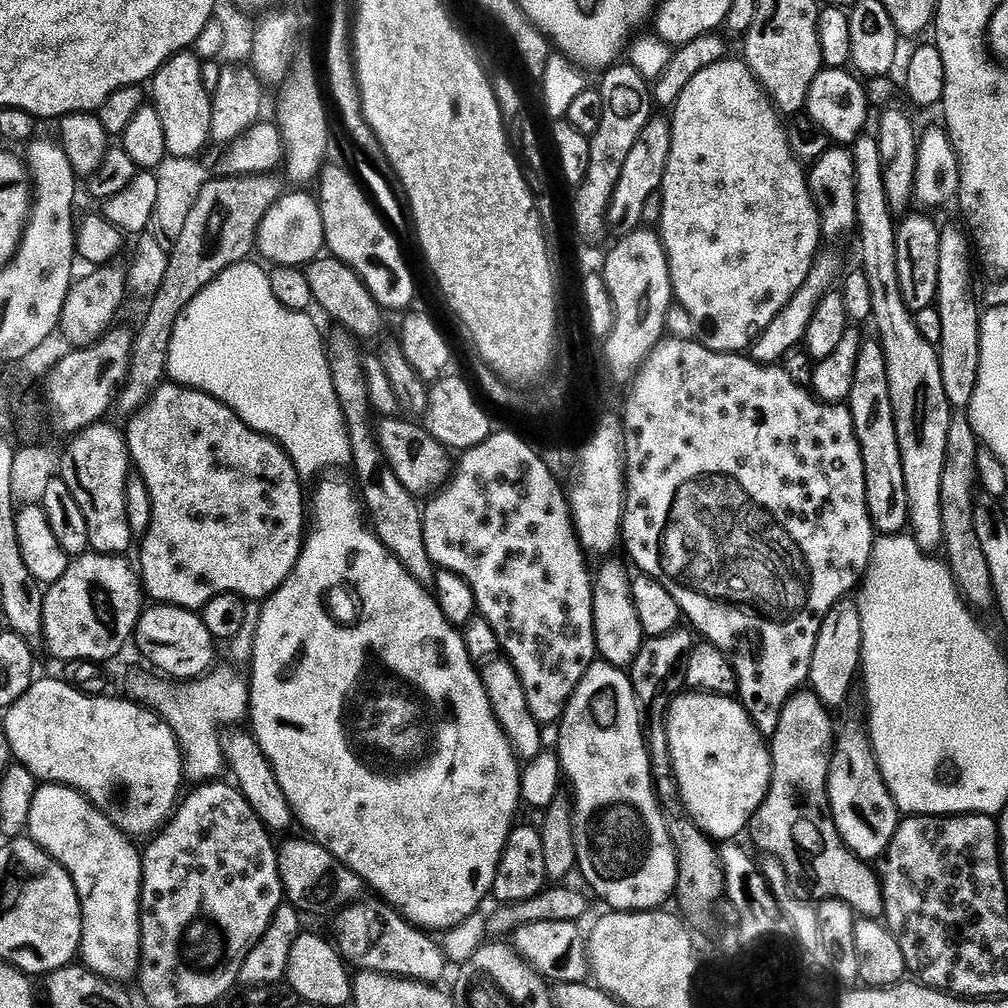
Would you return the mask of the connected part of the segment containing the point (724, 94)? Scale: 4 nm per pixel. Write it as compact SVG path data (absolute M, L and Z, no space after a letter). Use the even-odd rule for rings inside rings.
M725 58L699 70L698 74L687 83L682 94L671 109L670 123L672 128L672 145L669 160L665 166L662 191L662 218L658 225L658 235L664 242L664 253L668 256L668 269L672 275L672 290L675 299L694 318L699 343L715 352L743 353L751 349L757 338L774 322L774 318L794 298L794 294L804 285L806 278L812 273L812 266L818 259L816 251L822 241L820 226L820 209L812 198L808 188L808 178L801 161L797 160L788 141L785 121L777 111L771 99L766 95L755 73L743 59Z

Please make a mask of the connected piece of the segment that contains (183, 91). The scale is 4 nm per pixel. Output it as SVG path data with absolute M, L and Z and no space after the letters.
M185 50L171 56L152 77L150 81L150 104L156 109L158 118L162 118L162 130L166 134L166 146L169 156L196 158L207 144L212 135L212 97L202 86L202 60L195 56L195 51Z

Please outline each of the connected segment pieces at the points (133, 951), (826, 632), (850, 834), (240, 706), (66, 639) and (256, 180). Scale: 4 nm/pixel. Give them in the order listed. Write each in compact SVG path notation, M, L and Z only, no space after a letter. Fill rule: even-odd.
M45 783L37 787L30 806L27 835L49 856L72 875L82 910L82 938L79 955L89 972L103 976L109 982L121 982L137 975L140 967L140 870L142 856L131 839L125 836L107 816L89 804L73 788Z
M841 598L824 613L820 621L818 638L814 642L814 654L808 664L808 680L811 691L815 692L825 705L840 703L848 692L848 683L862 660L862 637L860 635L860 611L852 598Z
M875 757L864 760L864 768L840 768L840 772L836 772L836 764L829 764L828 802L840 836L861 859L877 859L887 851L900 821L900 811L876 767Z
M219 666L187 682L169 682L152 676L147 676L144 672L134 673L128 680L127 695L135 703L155 712L159 719L168 724L180 745L184 775L189 781L215 781L219 777L216 775L226 768L226 744L223 739L220 741L220 727L249 715L249 681L245 677L243 680L234 669Z
M85 554L77 556L69 563L66 574L58 578L58 582L51 585L44 592L44 622L43 622L43 643L48 643L48 648L60 659L60 662L70 660L95 660L105 662L112 660L127 644L133 639L136 631L136 624L140 620L140 613L146 604L146 596L142 591L142 580L137 569L132 568L124 561L123 555L102 556L99 554ZM90 582L102 582L102 594L106 596L106 604L102 606L104 598L98 598L100 606L90 606Z
M257 174L253 177L217 177L210 178L203 188L197 191L196 201L191 205L189 214L184 221L183 234L175 239L174 250L169 255L165 278L157 295L151 299L151 308L134 338L132 358L128 376L119 391L116 404L135 413L142 408L145 401L163 383L167 373L169 344L172 341L172 328L185 308L214 278L220 276L230 266L243 263L251 250L255 249L256 237L260 223L265 214L280 199L282 189L279 182L270 174Z

